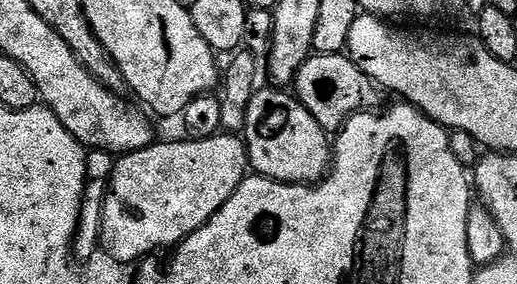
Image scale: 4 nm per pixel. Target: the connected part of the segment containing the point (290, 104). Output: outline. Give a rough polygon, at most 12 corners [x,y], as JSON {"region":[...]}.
{"region":[[253,93],[250,168],[286,185],[330,170],[329,134],[298,97]]}

